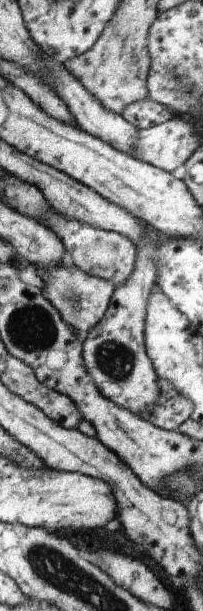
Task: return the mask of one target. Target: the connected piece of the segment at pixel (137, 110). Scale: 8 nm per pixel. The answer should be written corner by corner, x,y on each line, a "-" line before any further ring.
146,97
124,108
121,116
136,129
146,129
171,120
173,112
175,111
170,107

